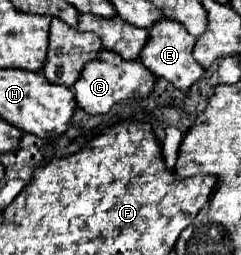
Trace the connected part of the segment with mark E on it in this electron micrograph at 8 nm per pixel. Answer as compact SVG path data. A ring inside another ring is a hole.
M161 18L159 22L155 22L155 26L149 28L149 44L143 48L143 52L139 54L139 60L155 74L155 76L163 76L165 80L169 80L171 84L175 84L175 88L187 92L189 86L193 82L197 82L199 78L205 76L205 70L199 66L199 62L191 56L191 48L195 46L195 38L183 28L183 24L169 20L169 18Z

